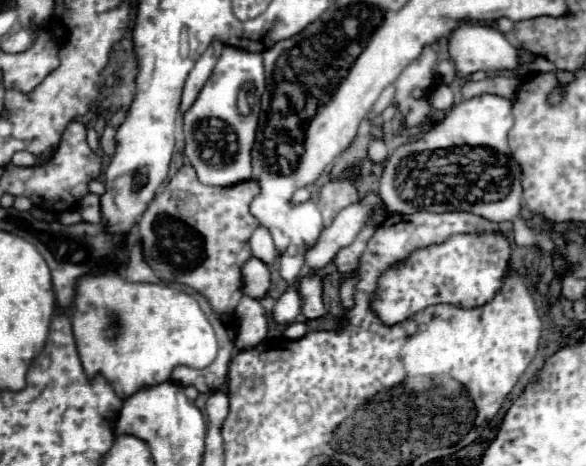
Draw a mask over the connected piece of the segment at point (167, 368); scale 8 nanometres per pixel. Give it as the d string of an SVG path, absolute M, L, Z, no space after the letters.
M121 270L87 274L79 278L77 298L73 304L73 334L85 374L89 378L95 374L103 374L121 398L135 394L143 386L167 382L175 366L189 366L201 370L209 366L217 356L217 336L193 296L163 282L127 282Z

